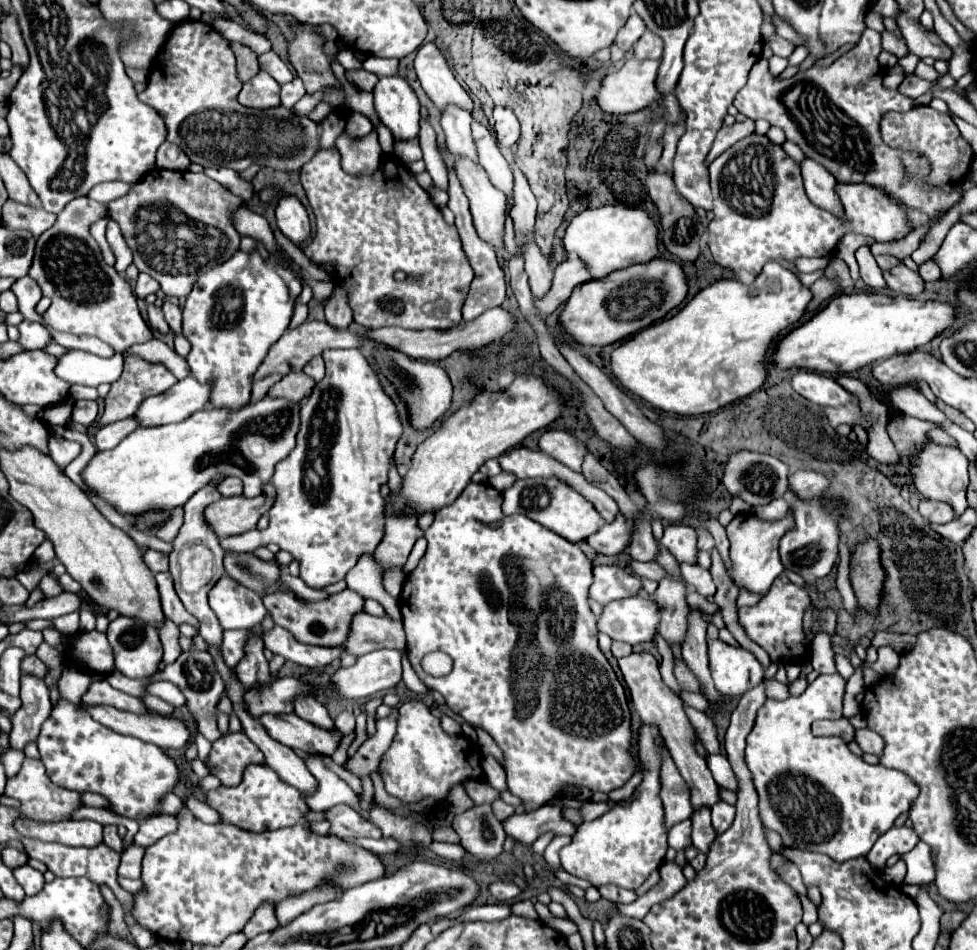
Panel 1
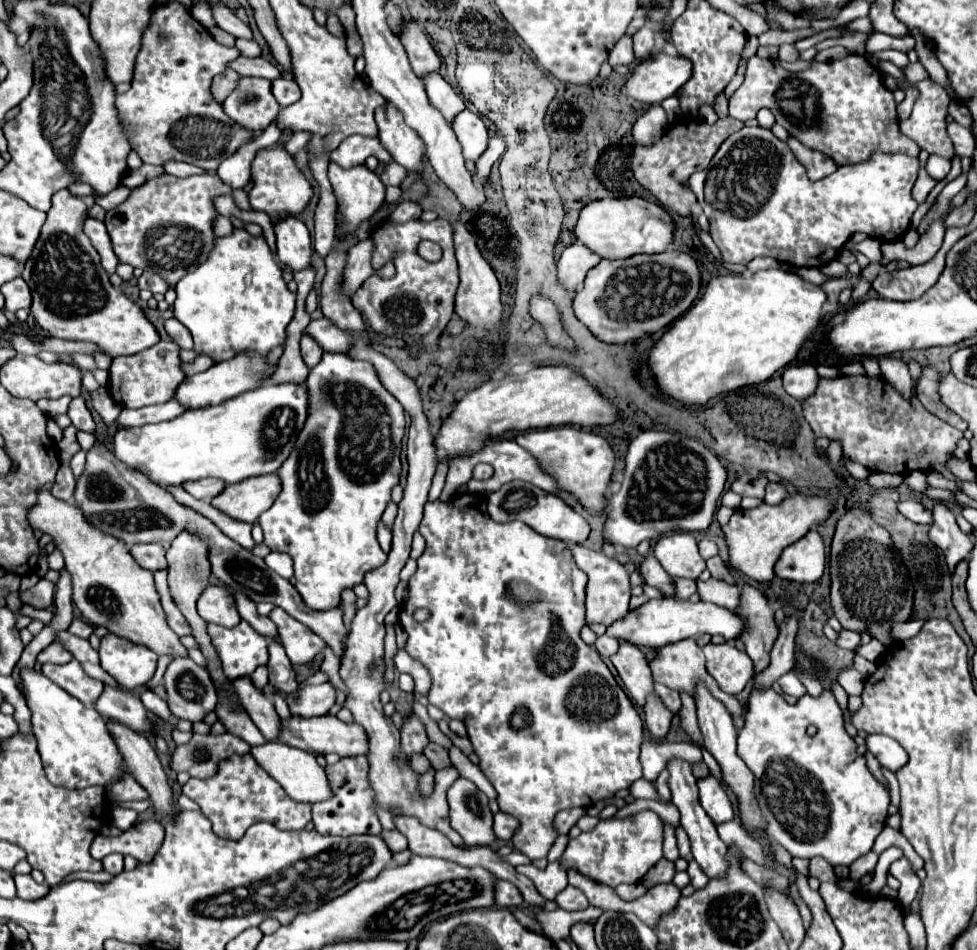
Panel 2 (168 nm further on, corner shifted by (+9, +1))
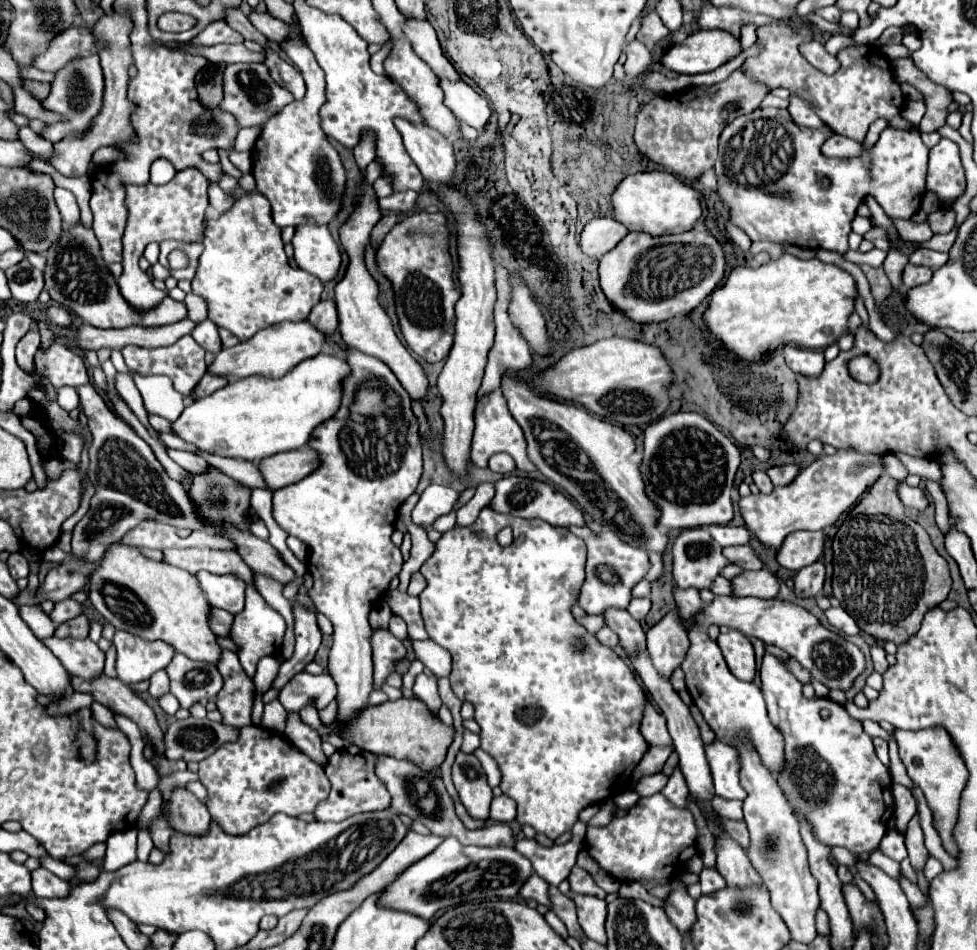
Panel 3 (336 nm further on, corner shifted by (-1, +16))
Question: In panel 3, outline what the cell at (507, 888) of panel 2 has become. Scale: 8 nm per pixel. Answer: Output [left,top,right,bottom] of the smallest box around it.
[519,874,551,908]

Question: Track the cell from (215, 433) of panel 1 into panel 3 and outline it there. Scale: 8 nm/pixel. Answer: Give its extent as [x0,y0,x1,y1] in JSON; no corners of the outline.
[173,354,351,462]

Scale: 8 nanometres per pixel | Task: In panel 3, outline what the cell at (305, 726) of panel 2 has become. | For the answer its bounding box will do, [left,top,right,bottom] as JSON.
[347,698,455,772]

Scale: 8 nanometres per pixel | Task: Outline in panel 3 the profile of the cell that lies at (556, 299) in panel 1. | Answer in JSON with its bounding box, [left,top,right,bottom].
[581,216,629,258]

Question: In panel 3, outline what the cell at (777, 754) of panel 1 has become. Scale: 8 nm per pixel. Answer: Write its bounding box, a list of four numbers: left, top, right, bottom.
[759,652,893,856]

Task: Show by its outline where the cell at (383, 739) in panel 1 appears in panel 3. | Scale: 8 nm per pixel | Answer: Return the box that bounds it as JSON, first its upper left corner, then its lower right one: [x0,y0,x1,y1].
[315,748,391,822]

